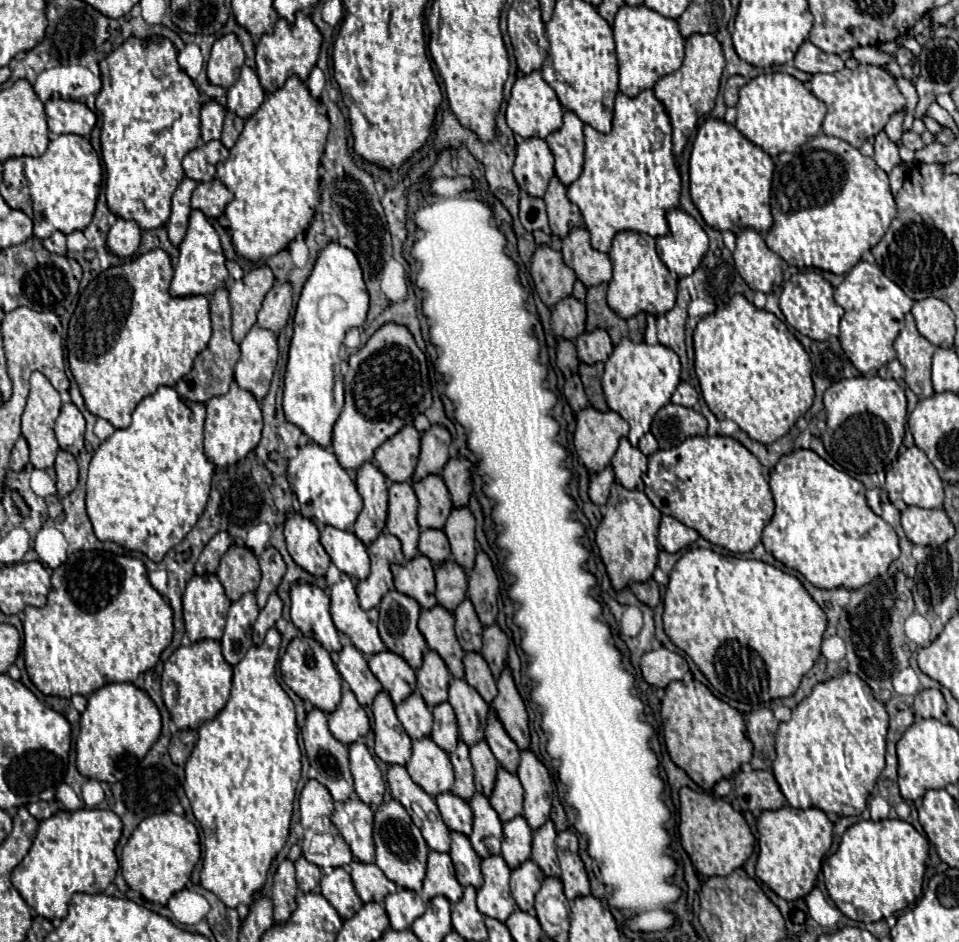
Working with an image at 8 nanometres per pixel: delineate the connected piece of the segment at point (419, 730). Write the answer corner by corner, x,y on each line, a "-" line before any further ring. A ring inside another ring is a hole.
412,693
404,703
396,705
396,715
404,725
410,739
428,737
432,731
432,713
428,711
424,699
418,693

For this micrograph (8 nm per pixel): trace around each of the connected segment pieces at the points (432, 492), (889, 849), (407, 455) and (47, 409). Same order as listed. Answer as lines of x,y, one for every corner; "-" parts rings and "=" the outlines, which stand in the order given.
428,475
412,487
420,501
418,525
422,529
442,529
452,511
452,501
440,475
=
902,819
854,823
842,835
838,851
822,863
830,899
846,917
862,923
910,909
922,895
928,847
928,839
=
406,425
392,439
384,441
376,449
374,459
378,463
378,469
390,481
402,483
412,479
418,455
420,455
420,433
414,429
414,425
=
34,371
30,377
30,395
26,401
26,409
22,413
22,435
26,437
30,447
30,463
36,469
50,469
54,465
56,453
60,449
54,437
54,421
60,413
60,407
62,407
60,393
52,387
52,383
40,371

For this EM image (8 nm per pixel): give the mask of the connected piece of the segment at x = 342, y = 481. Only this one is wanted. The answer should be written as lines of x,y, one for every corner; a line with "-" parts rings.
308,443
294,459
288,461
288,483
300,501
300,513
316,523
348,531
362,511
362,499
348,471
340,467
334,453
316,443

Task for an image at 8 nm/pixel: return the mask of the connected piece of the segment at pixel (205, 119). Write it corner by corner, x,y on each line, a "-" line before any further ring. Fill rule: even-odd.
210,99
208,103
204,103
200,111
202,141
208,143
212,139
220,139
222,123
224,123
224,107
216,99

